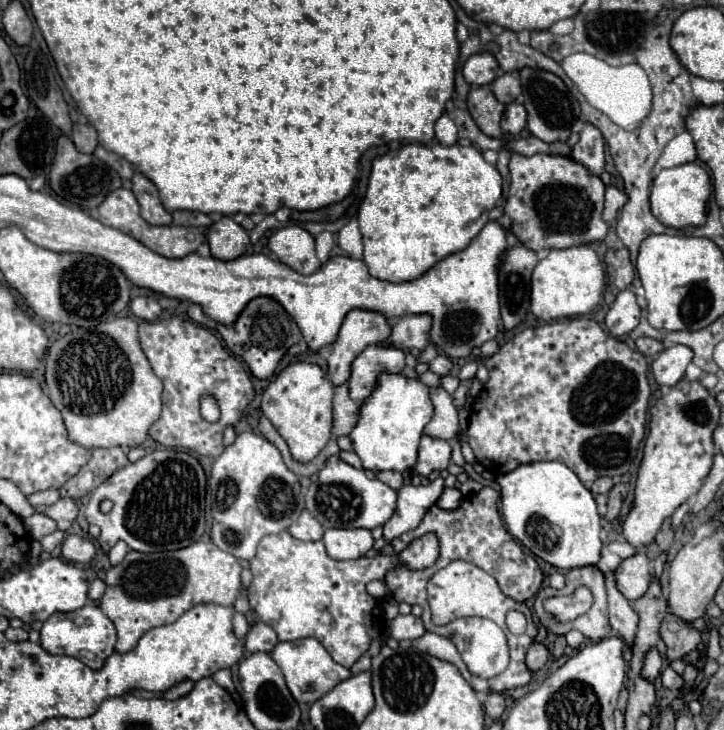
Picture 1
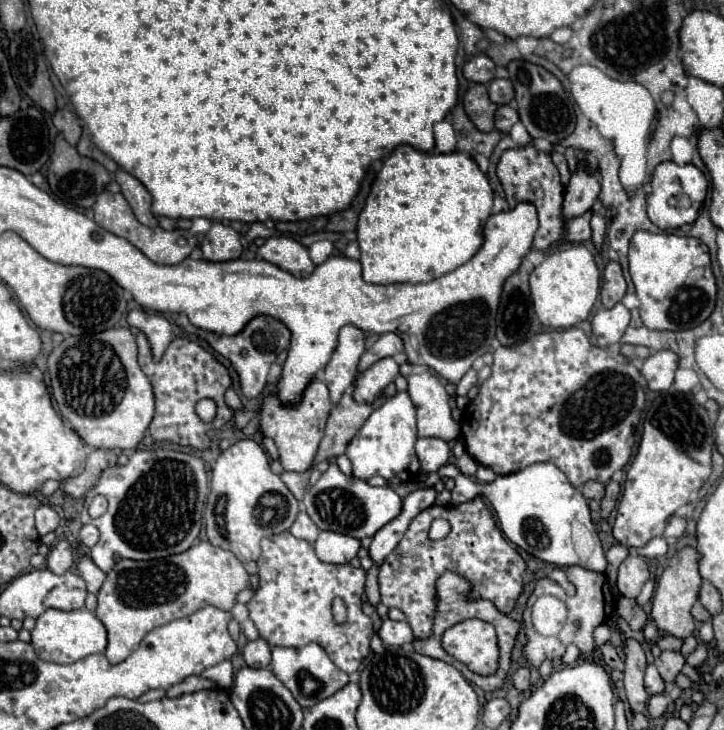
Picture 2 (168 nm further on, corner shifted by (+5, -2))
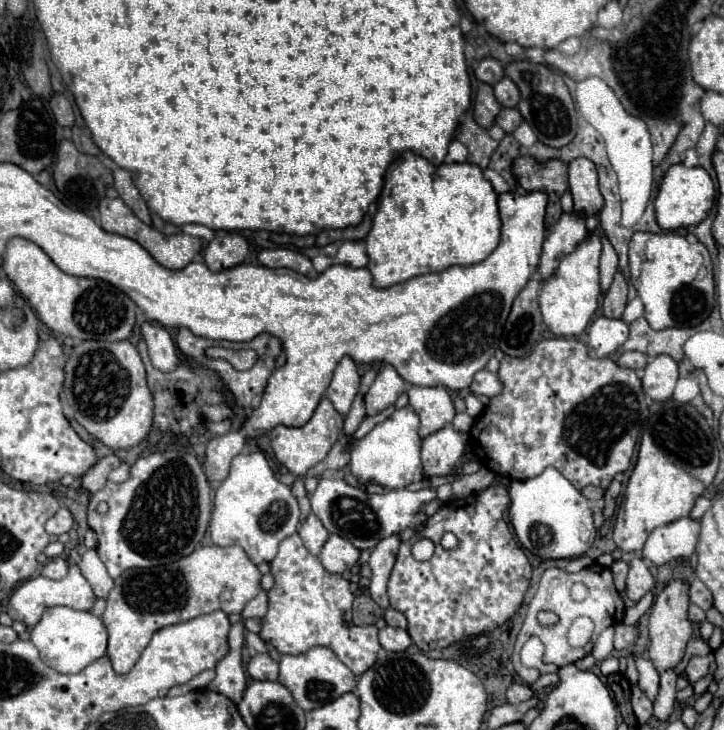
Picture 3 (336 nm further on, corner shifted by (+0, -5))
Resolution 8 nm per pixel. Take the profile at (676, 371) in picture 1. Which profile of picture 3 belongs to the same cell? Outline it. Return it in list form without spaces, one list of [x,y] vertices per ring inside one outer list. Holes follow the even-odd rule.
[[[662,354],[646,364],[642,388],[646,396],[650,396],[652,400],[668,400],[674,392],[676,380],[678,380],[678,364],[670,356]]]

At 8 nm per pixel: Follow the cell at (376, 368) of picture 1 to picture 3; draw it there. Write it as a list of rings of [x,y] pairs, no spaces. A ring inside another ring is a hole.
[[[382,366],[374,384],[366,394],[366,414],[378,414],[392,406],[400,394],[406,392],[406,382],[398,376],[392,366]]]

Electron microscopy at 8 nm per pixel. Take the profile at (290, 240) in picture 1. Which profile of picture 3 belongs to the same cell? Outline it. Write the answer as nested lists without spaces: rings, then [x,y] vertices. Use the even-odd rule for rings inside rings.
[[[282,246],[264,249],[258,254],[258,260],[266,268],[290,268],[310,278],[318,276],[318,272],[312,268],[312,262],[295,249]]]

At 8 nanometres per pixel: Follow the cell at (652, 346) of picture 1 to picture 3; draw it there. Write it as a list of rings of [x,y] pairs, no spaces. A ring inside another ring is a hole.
[[[622,352],[620,358],[616,360],[618,366],[622,368],[632,368],[632,370],[642,370],[648,362],[648,356],[642,352]]]

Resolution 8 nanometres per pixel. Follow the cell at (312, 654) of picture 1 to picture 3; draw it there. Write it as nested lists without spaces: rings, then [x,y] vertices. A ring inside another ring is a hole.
[[[316,646],[306,654],[298,656],[284,654],[280,660],[278,682],[282,682],[294,694],[294,700],[298,702],[298,706],[302,706],[302,710],[314,710],[318,706],[330,704],[342,694],[352,692],[356,688],[356,676],[352,674],[352,670],[330,648],[324,646]]]

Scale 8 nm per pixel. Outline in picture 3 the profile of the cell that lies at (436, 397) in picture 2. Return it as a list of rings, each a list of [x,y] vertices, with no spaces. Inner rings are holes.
[[[410,386],[408,388],[410,406],[420,416],[420,438],[426,438],[450,424],[454,418],[452,396],[442,386]]]

